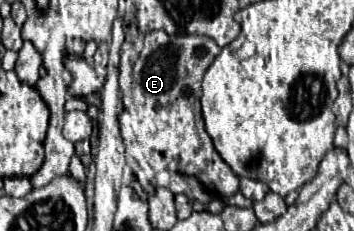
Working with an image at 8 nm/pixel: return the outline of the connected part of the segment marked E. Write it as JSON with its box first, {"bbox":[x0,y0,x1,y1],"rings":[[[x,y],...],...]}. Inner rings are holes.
{"bbox":[132,31,238,195],"rings":[[[152,31],[144,37],[144,47],[132,73],[132,99],[138,111],[140,127],[136,137],[146,149],[146,159],[154,171],[174,169],[196,177],[212,195],[234,195],[238,177],[216,153],[208,137],[200,111],[200,83],[204,71],[220,53],[220,47],[210,37],[200,35],[168,35]]]}

